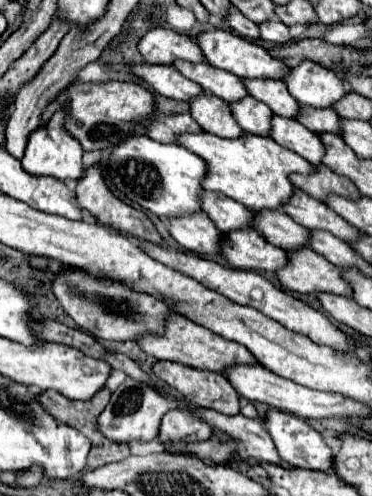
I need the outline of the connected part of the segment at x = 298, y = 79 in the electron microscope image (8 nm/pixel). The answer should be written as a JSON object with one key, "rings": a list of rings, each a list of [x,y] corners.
{"rings":[[[303,61],[293,67],[285,79],[291,95],[301,105],[311,105],[319,109],[333,107],[347,93],[343,87],[343,79],[313,61]]]}

